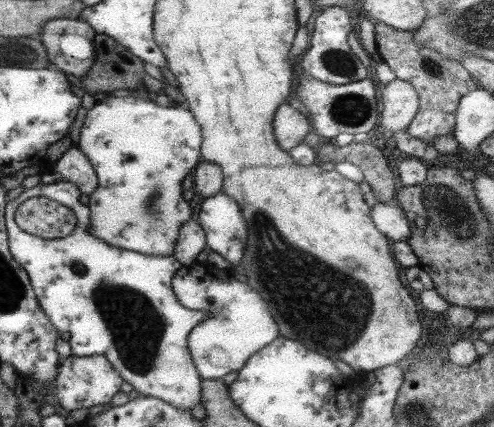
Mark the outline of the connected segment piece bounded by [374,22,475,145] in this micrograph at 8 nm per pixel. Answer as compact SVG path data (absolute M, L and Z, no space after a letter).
M378 22L374 25L374 44L382 62L387 64L396 78L411 84L418 94L418 110L407 125L407 134L429 145L435 138L451 134L455 126L455 112L459 99L475 89L471 75L459 62L445 58L428 46L417 44L412 39L411 31L400 31Z

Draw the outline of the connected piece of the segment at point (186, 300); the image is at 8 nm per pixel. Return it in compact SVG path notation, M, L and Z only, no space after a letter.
M194 261L188 267L179 267L170 280L171 288L177 302L183 308L191 311L207 313L205 320L199 320L196 326L191 328L187 336L186 346L191 355L195 370L202 380L217 380L230 372L237 372L245 364L245 361L257 350L261 350L265 344L271 344L273 338L277 338L277 326L271 320L271 314L267 312L265 302L257 292L251 292L247 284L235 280L231 271L218 269L211 266L208 261Z

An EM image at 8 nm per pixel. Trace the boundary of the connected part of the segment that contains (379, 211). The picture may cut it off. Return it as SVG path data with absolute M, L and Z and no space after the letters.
M377 202L370 209L375 228L394 242L405 241L414 232L412 224L405 218L405 213L395 204Z

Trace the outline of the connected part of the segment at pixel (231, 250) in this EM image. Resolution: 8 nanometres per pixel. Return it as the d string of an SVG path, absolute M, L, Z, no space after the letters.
M219 192L204 198L199 210L196 222L203 229L207 246L230 264L231 271L241 272L247 226L239 205Z

